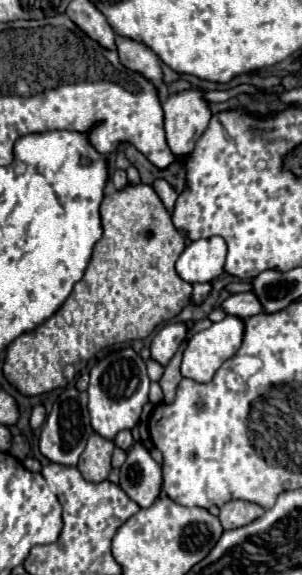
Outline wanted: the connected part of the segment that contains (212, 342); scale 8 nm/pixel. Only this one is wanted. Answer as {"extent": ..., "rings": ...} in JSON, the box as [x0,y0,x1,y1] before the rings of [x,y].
{"extent":[181,316,245,382],"rings":[[[225,316],[221,322],[193,334],[183,354],[181,376],[195,382],[209,382],[217,368],[231,358],[243,342],[245,322],[239,316]]]}

